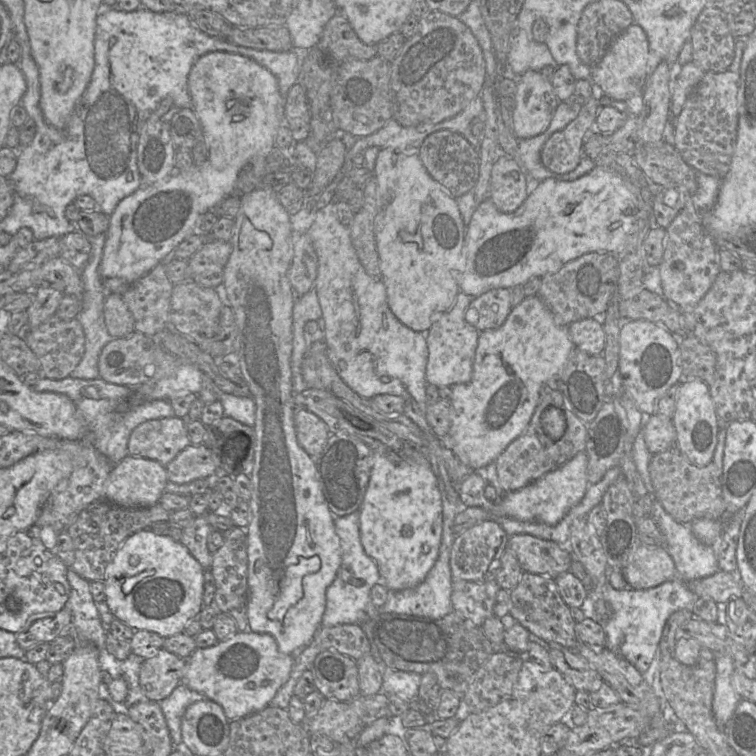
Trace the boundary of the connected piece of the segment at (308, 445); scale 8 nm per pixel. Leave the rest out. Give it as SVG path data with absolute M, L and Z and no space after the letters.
M296 409L294 423L300 446L311 457L317 457L331 435L326 423L317 415L305 409Z

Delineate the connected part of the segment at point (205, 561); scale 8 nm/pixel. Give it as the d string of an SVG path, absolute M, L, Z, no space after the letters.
M198 516L190 525L183 528L180 540L204 570L211 570L212 554L208 550L207 540L212 531L213 528L206 516Z

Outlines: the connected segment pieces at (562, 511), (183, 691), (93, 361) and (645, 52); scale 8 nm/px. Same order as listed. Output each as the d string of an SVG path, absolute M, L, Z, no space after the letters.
M586 451L577 453L560 467L546 473L538 480L523 488L506 492L496 504L496 514L523 521L537 521L555 525L565 514L584 497L590 485L587 480L588 457Z
M180 683L172 693L159 701L158 704L164 714L174 747L182 743L181 722L187 707L206 696Z
M105 234L88 237L91 243L91 252L86 266L80 271L83 282L83 296L81 299L81 310L77 316L82 324L85 334L85 353L78 366L71 373L71 377L78 379L96 379L100 377L98 362L102 349L114 338L109 334L105 324L104 302L107 291L104 288L100 276L100 263L106 240Z
M631 24L618 35L601 60L592 67L591 82L597 85L608 98L614 101L624 101L634 112L631 115L639 115L642 108L642 97L648 79L648 60L650 55L648 37L638 24Z

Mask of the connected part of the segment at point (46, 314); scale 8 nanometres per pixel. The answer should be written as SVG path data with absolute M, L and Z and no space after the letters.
M45 283L33 291L34 301L27 309L30 330L36 329L56 314L63 296L59 290Z

